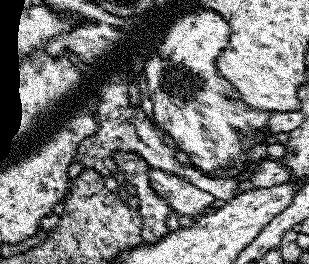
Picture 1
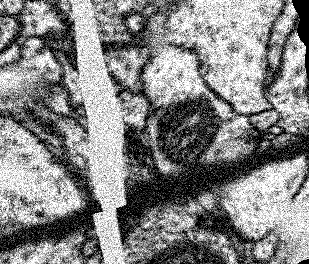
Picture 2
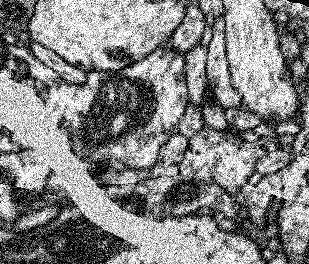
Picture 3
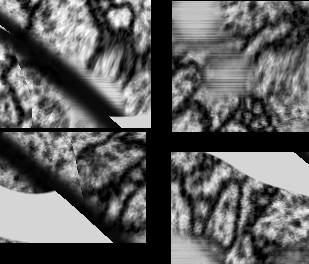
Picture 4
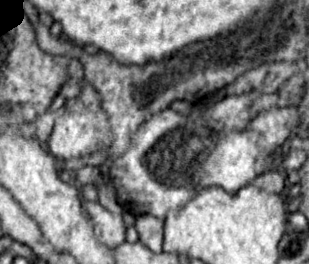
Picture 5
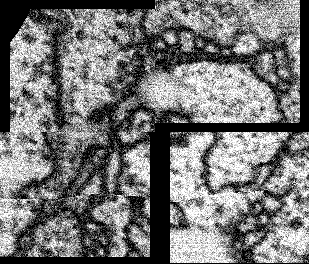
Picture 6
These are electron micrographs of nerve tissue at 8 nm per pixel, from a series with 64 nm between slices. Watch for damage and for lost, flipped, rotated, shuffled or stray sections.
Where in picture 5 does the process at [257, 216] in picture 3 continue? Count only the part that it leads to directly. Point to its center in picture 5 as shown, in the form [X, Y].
[81, 130]

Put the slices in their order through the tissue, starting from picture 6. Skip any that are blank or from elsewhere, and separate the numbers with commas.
6, 4, 1, 2, 5, 3

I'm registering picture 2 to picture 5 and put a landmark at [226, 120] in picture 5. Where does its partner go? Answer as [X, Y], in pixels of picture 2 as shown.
[137, 107]

